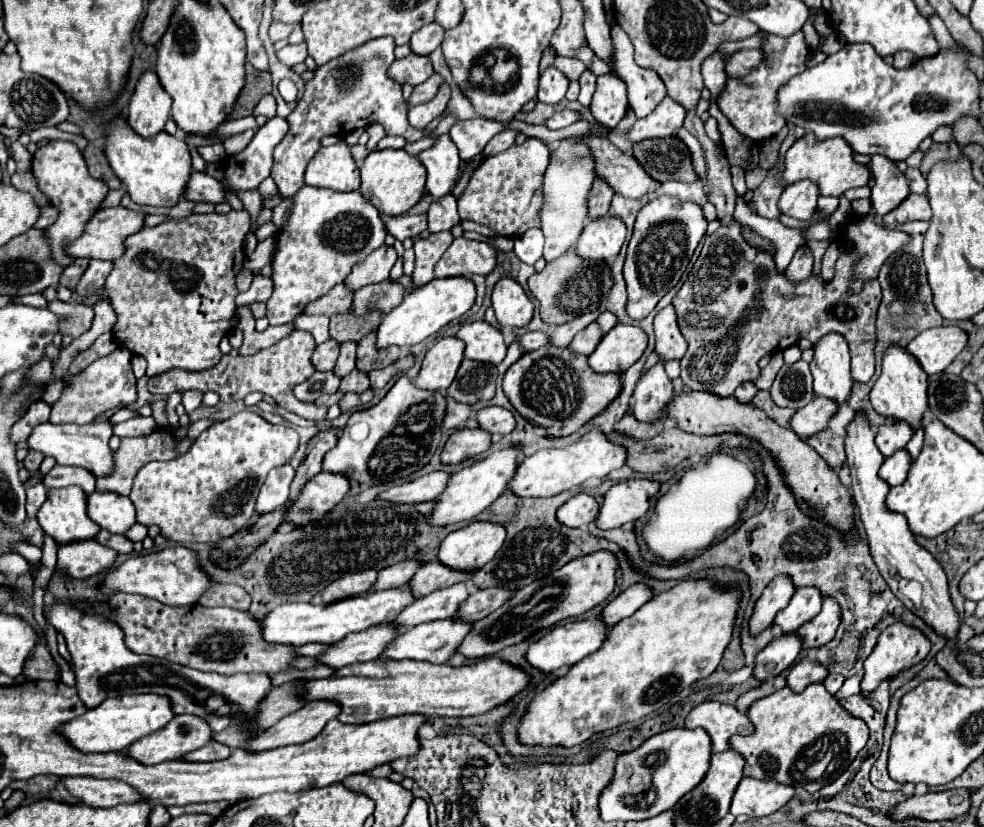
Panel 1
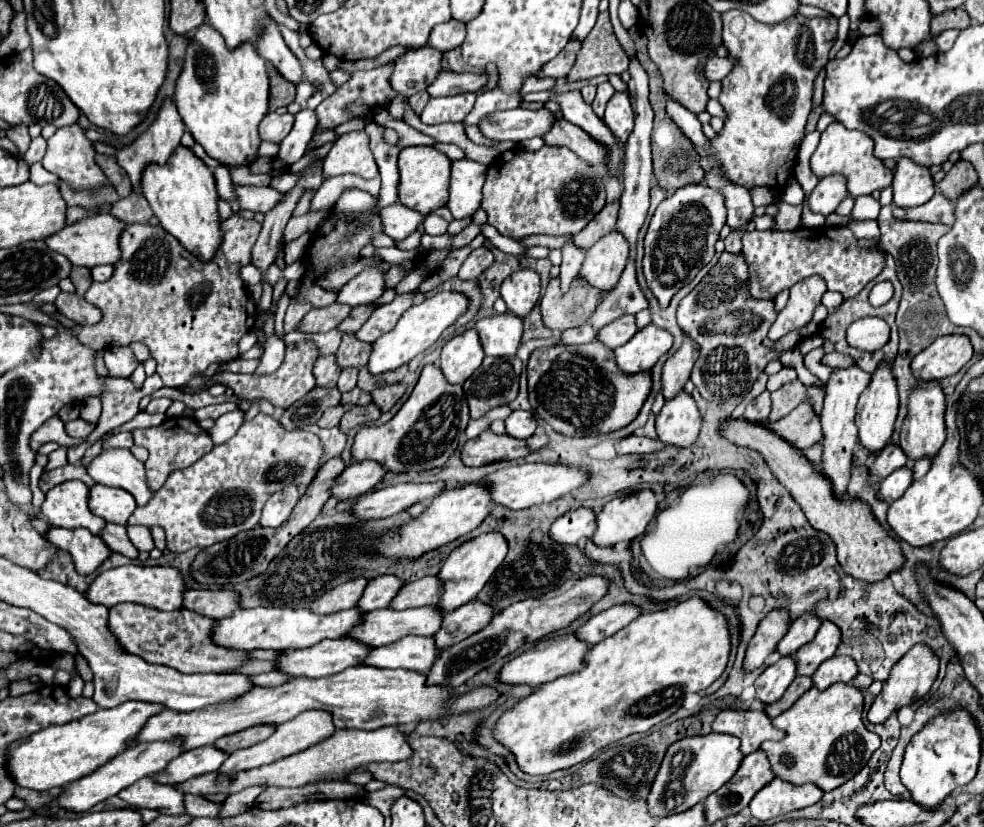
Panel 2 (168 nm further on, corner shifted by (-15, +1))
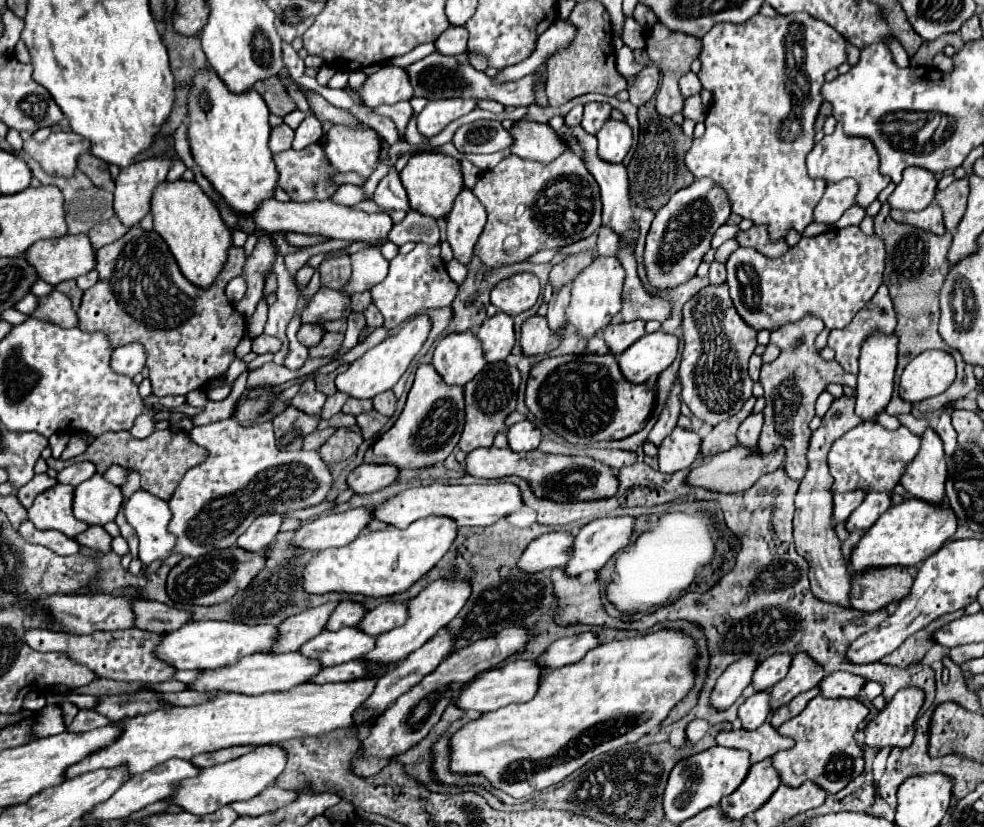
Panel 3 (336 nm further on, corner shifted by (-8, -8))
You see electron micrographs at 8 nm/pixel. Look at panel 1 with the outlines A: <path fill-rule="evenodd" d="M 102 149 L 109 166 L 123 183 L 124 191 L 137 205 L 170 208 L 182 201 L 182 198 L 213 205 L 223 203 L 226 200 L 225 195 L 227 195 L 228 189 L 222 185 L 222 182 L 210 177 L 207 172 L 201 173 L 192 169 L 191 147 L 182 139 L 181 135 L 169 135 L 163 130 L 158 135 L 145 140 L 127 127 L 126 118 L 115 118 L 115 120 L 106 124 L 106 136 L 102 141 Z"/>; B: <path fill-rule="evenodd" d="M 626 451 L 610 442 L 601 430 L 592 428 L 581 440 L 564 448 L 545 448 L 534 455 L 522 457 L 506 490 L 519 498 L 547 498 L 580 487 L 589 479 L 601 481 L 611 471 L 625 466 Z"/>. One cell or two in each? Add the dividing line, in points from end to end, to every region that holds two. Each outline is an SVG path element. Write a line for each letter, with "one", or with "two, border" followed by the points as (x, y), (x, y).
A: two, border (193, 169), (184, 188), (184, 197)
B: one

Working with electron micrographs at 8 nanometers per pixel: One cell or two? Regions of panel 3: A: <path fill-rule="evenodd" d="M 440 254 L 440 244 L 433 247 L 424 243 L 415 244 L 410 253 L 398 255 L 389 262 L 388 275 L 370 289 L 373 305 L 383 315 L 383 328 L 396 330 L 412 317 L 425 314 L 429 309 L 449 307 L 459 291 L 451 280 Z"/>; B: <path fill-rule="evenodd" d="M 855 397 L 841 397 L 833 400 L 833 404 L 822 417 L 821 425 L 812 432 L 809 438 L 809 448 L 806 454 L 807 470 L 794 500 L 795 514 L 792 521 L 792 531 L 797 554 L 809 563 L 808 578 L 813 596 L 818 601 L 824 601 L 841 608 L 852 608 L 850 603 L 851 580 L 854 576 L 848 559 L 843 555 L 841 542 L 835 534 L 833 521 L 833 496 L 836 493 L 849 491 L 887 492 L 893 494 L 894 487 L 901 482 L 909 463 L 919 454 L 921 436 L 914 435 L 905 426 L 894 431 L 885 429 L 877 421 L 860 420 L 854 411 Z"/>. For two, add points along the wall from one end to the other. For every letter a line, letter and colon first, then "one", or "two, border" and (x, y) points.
A: one
B: two, border (861, 422), (841, 434), (826, 454), (828, 472), (832, 477), (829, 490), (833, 494)

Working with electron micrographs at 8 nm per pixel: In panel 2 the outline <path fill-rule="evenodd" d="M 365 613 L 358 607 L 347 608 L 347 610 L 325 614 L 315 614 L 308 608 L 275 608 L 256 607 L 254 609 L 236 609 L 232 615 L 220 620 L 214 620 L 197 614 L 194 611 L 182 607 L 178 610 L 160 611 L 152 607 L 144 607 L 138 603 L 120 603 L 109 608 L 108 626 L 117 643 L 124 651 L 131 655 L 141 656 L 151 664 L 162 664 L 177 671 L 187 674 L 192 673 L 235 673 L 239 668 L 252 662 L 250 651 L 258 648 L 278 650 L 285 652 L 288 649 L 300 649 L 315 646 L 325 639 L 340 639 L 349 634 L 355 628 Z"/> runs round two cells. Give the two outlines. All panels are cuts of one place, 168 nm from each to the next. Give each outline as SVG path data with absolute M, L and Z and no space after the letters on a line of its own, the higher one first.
M120 603L109 608L108 626L117 643L131 655L141 656L151 664L162 664L187 674L235 673L252 662L250 651L219 647L210 633L216 620L182 607L178 610L160 611L138 603Z
M256 607L254 609L236 609L232 615L217 620L213 625L210 638L219 647L252 651L258 648L285 652L288 649L300 649L315 646L325 639L340 639L355 628L365 613L358 607L325 614L315 614L308 608Z

